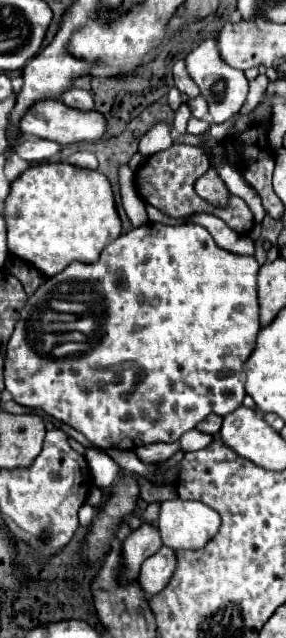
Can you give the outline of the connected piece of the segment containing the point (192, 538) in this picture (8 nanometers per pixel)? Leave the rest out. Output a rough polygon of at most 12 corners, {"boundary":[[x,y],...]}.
{"boundary":[[199,501],[159,507],[157,529],[171,549],[201,549],[221,517]]}

